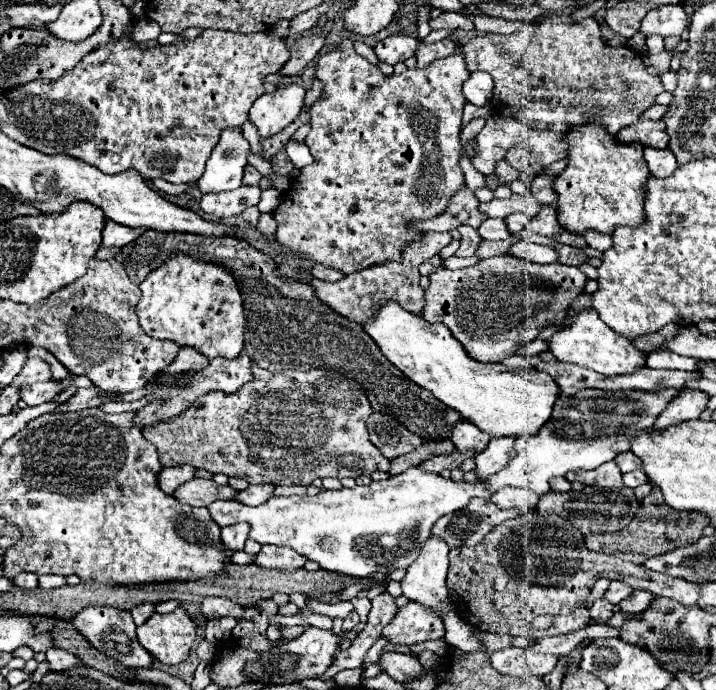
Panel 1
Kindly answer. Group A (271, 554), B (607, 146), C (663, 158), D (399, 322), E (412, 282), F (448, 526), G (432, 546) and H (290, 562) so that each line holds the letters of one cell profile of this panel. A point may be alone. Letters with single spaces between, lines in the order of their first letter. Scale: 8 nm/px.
A H
B
C
D
E
F
G

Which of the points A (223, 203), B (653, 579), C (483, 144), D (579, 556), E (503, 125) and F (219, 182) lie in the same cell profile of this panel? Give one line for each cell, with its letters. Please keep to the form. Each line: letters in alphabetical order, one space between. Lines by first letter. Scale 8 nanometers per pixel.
A
B D
C E
F

